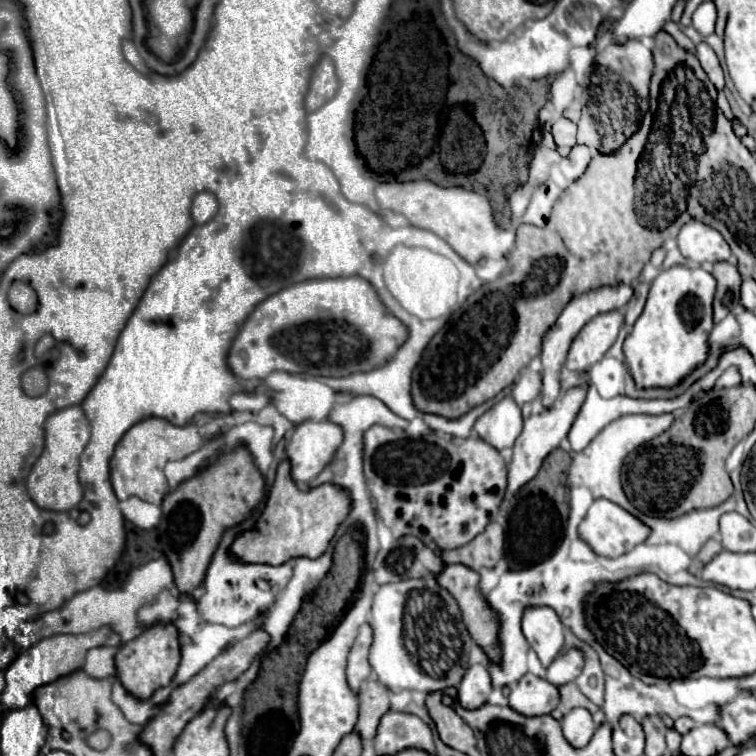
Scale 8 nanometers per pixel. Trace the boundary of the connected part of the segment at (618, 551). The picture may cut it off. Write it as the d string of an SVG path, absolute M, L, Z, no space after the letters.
M595 499L595 503L589 507L587 517L579 525L579 533L597 555L619 557L623 553L629 553L635 545L643 543L649 537L651 529L643 521L633 517L629 511L619 507L617 503L607 501L607 499Z

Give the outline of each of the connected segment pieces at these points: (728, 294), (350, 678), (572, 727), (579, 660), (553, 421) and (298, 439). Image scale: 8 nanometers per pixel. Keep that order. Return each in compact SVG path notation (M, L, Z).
M723 261L723 263L715 263L713 277L717 279L717 293L715 293L715 303L713 303L713 321L719 323L729 313L727 301L739 301L741 275L739 275L737 267Z
M365 623L359 629L359 635L355 639L353 649L349 651L349 661L347 661L347 683L353 691L359 691L361 683L371 675L371 665L367 661L371 641L373 641L373 633L371 627Z
M573 709L571 713L567 713L561 721L561 727L563 727L565 739L577 749L585 747L597 729L587 709Z
M571 647L571 649L567 649L567 653L557 657L549 665L549 669L547 669L547 681L553 683L555 687L561 687L563 683L573 681L581 673L583 665L585 665L583 651L579 647Z
M571 387L567 389L561 399L559 399L559 407L551 407L551 409L545 409L533 417L529 417L523 425L523 431L521 435L517 437L515 445L513 445L513 459L507 467L509 475L507 475L507 493L505 493L505 499L501 503L501 515L507 513L507 505L511 501L511 497L525 485L529 483L541 469L545 457L559 447L559 443L567 437L569 429L571 429L571 423L575 419L575 413L579 411L579 405L583 403L583 397L585 397L585 389L583 387Z
M305 421L297 425L285 449L293 481L305 487L331 461L341 441L343 431L331 421Z

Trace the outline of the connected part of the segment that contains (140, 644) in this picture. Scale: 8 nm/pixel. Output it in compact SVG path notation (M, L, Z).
M171 623L169 625L151 625L137 639L121 645L115 655L115 667L117 667L119 681L131 695L135 695L139 699L149 699L159 687L169 685L179 667L179 661L181 661L179 631Z

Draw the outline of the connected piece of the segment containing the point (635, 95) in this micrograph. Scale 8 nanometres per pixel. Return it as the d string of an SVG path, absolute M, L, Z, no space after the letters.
M629 39L625 43L613 41L595 57L593 71L585 89L585 109L591 117L579 121L579 143L595 147L603 153L611 153L611 149L617 149L631 133L635 133L647 109L651 65L651 51L637 39Z

